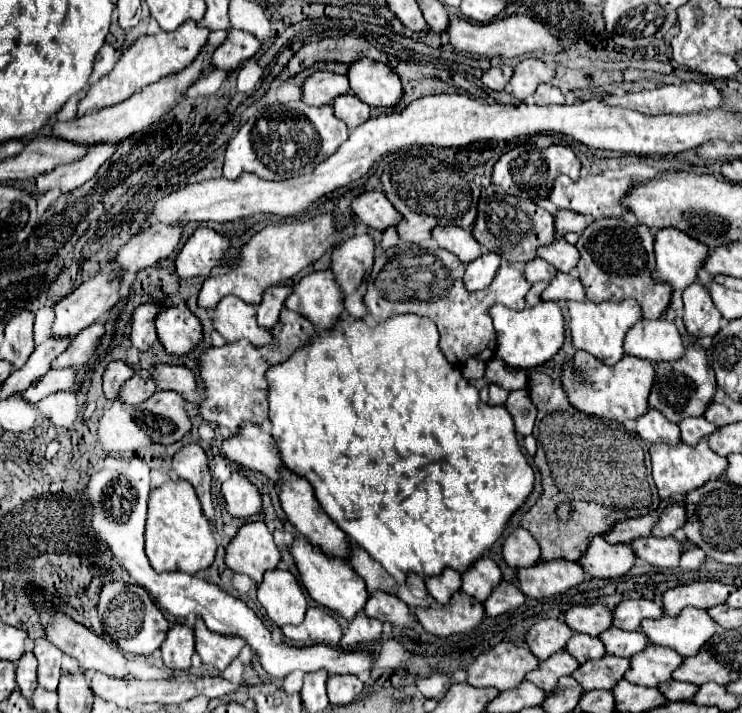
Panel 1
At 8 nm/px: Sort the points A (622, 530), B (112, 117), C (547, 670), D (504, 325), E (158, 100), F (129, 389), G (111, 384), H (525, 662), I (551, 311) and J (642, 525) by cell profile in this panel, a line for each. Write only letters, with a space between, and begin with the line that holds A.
A J
B E
C
D I
F
G
H

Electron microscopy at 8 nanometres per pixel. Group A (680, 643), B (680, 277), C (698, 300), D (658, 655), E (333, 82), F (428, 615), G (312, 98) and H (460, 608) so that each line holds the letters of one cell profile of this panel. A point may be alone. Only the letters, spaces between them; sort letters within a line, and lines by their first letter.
A
B
C
D
E G
F H

